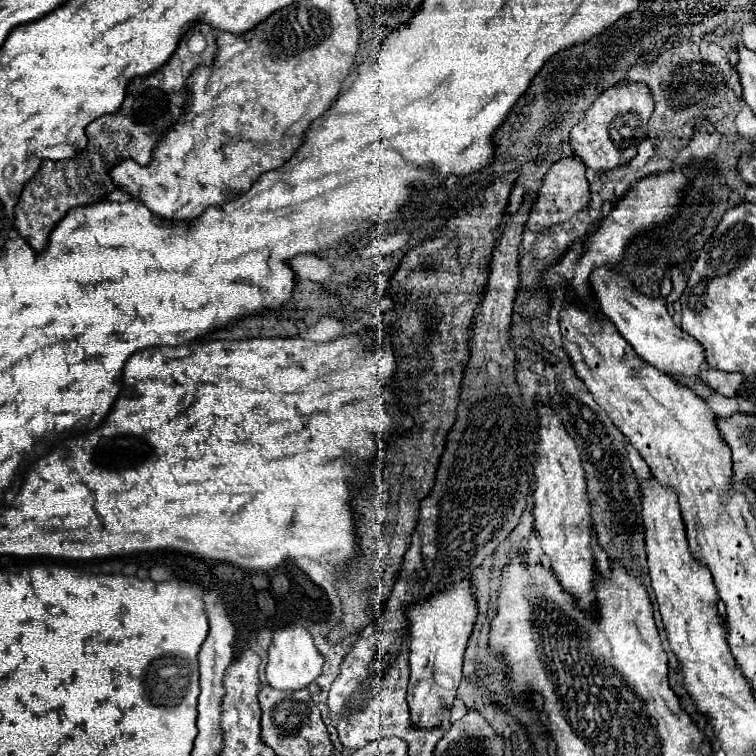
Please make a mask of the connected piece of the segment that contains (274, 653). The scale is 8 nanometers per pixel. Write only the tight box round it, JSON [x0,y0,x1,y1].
[267,624,323,690]

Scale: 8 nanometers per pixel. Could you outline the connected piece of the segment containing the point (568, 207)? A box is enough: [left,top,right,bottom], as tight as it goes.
[525,156,589,232]

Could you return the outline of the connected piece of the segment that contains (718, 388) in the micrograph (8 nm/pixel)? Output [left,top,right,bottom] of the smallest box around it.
[705,370,745,396]

